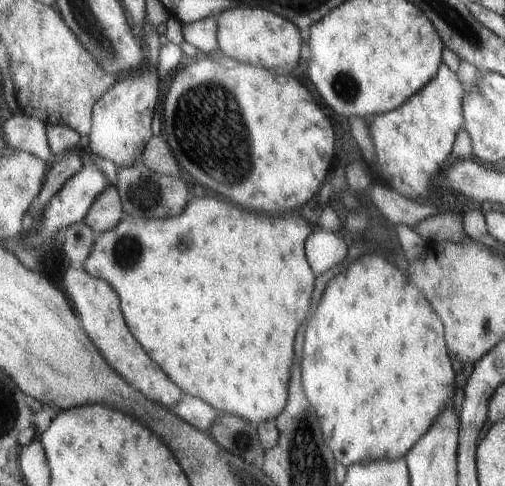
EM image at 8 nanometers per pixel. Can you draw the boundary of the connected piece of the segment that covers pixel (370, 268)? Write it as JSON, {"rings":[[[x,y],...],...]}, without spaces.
{"rings":[[[371,250],[359,257],[344,273],[336,276],[327,284],[323,291],[321,302],[316,311],[313,311],[312,319],[309,319],[301,340],[301,367],[303,373],[303,387],[307,393],[307,399],[311,401],[319,415],[319,421],[324,435],[324,443],[330,447],[334,459],[348,467],[353,463],[360,463],[376,459],[400,459],[428,433],[428,429],[436,423],[436,417],[454,402],[453,396],[456,389],[456,372],[458,367],[449,357],[445,342],[445,333],[442,320],[432,309],[424,293],[409,281],[409,278],[400,269],[384,258],[382,250]]]}

